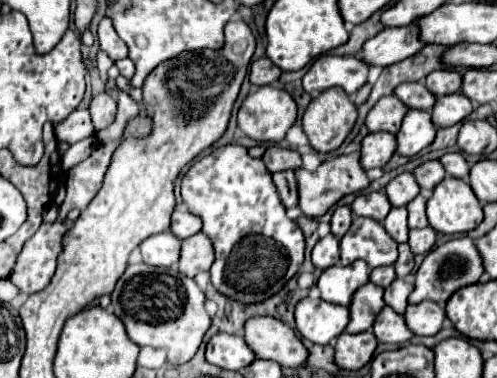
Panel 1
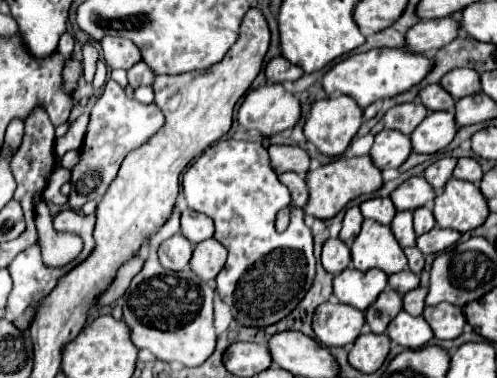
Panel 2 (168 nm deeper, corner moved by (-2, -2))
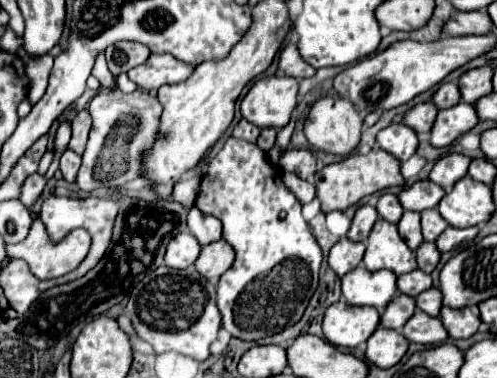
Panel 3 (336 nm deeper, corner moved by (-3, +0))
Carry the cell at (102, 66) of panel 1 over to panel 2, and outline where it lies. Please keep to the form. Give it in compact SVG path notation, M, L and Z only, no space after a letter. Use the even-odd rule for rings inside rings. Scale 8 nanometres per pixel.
M112 78L106 82L106 88L100 100L94 104L90 112L90 130L84 138L84 146L80 148L80 162L74 166L72 192L68 196L68 204L72 210L80 210L88 200L100 200L110 182L116 178L118 168L126 154L136 146L144 144L150 134L154 134L164 124L164 114L156 104L142 104L136 100L128 100L122 86L118 86Z

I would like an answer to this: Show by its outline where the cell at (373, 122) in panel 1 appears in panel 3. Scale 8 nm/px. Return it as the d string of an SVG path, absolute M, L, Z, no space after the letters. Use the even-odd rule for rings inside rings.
M425 102L425 104L417 104L411 110L407 110L403 114L403 124L407 124L409 128L413 128L418 135L419 142L427 140L429 142L429 134L431 126L435 122L437 116L437 108L433 102Z

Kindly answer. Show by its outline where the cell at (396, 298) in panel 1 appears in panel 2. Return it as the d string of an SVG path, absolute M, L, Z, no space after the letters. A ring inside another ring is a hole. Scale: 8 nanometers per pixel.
M416 288L416 290L410 290L406 296L404 296L404 310L412 316L422 316L424 312L424 298L426 298L428 290L426 288Z

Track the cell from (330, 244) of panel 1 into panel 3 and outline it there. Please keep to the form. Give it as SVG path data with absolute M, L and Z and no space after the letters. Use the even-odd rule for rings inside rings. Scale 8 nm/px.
M341 238L329 252L329 266L341 278L343 274L361 264L363 252L365 252L365 242L349 242L347 238Z

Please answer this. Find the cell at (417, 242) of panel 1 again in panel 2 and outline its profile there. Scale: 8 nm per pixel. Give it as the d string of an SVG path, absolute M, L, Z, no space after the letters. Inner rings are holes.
M436 226L428 234L424 234L424 236L418 238L418 248L424 254L438 254L438 252L444 252L444 250L452 248L460 238L462 238L460 232L456 232L456 230L444 230L444 228Z

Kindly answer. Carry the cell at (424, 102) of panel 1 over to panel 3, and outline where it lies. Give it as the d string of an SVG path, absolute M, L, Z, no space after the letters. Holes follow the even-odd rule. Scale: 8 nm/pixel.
M445 82L439 86L439 90L433 94L433 104L443 110L443 108L451 108L455 104L459 104L461 100L461 94L459 94L459 88L455 82Z

